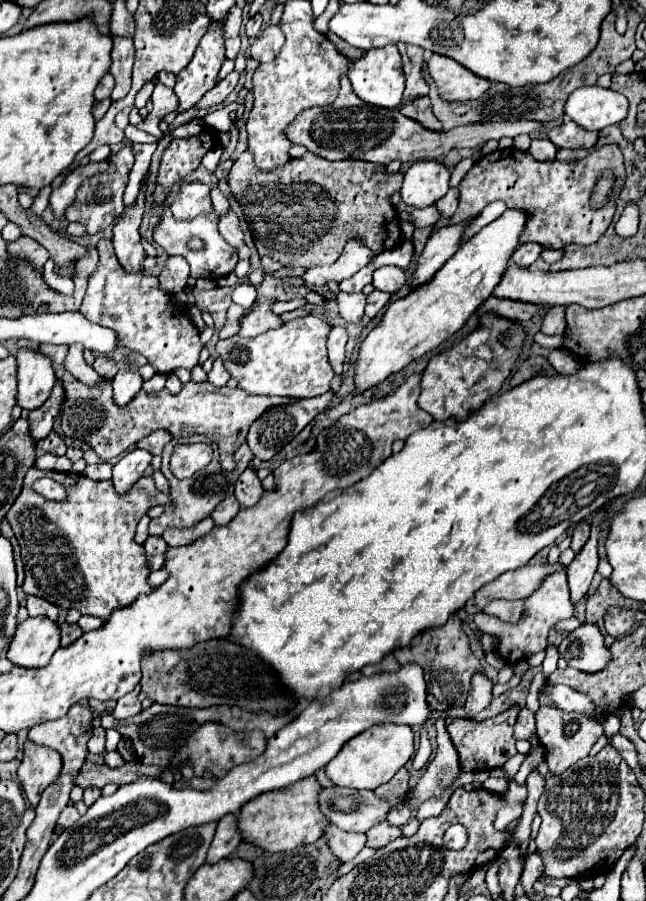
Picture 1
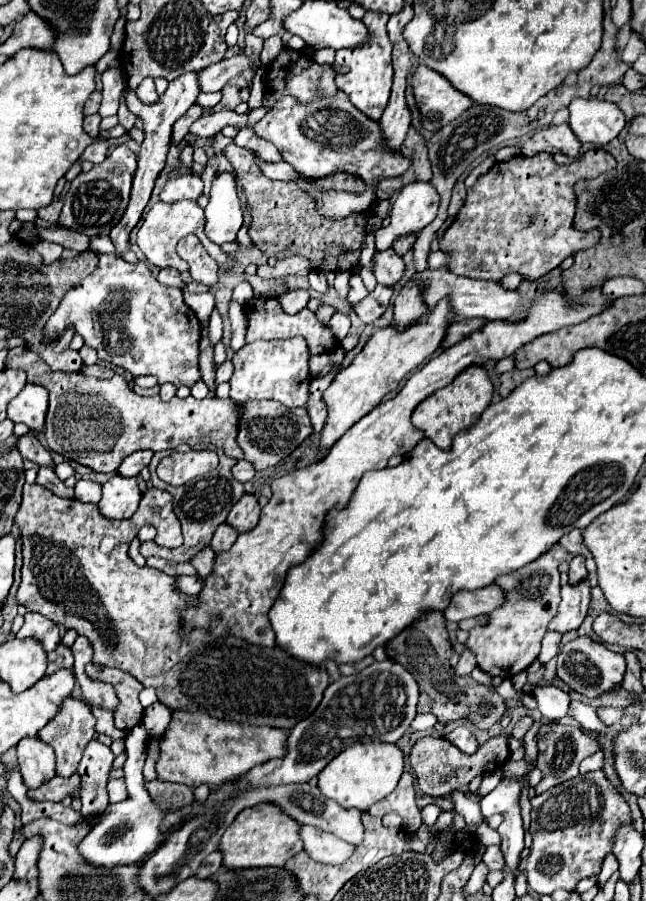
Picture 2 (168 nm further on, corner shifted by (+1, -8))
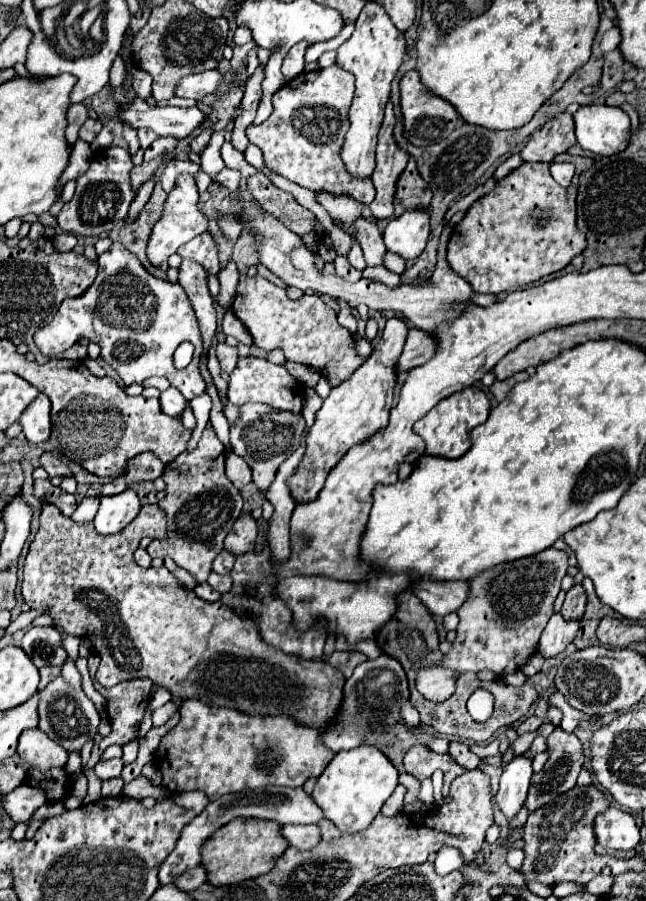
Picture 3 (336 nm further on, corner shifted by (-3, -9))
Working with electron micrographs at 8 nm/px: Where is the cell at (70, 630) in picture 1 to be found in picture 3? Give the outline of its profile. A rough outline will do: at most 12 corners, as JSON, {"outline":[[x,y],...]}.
{"outline":[[60,666],[40,668],[42,680],[40,688],[44,690],[62,670]]}

